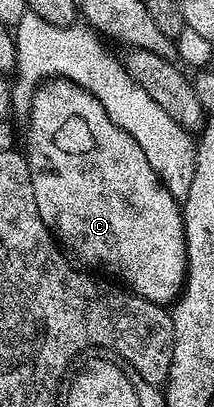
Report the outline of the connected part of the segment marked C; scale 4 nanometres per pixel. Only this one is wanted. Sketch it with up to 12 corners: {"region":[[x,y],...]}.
{"region":[[68,79],[35,90],[42,221],[89,268],[175,304],[184,212]]}

